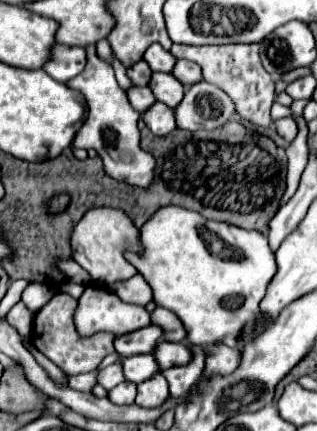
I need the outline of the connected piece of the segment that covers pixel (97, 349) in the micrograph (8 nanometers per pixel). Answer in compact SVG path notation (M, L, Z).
M56 293L36 315L34 315L34 327L32 327L32 341L34 345L52 361L56 363L66 375L78 375L78 373L90 373L94 371L100 361L115 352L114 335L100 335L94 333L90 337L82 337L76 331L74 325L74 311L78 301L70 297L68 293Z

